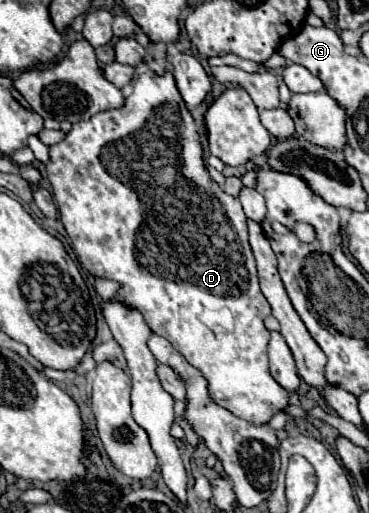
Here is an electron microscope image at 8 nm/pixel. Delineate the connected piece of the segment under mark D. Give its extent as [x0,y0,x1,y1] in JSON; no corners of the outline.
[46,63,288,425]

